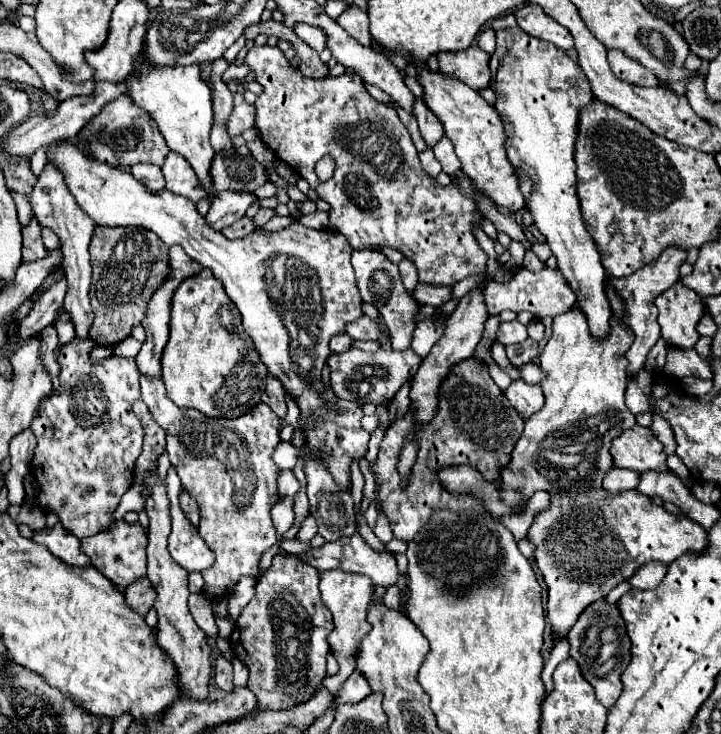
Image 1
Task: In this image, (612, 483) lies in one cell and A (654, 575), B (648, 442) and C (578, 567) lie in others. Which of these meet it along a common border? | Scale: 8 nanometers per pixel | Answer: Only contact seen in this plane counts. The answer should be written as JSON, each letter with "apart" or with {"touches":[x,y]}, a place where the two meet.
{"A":"apart","B":{"touches":[627,469]},"C":{"touches":[618,491]}}

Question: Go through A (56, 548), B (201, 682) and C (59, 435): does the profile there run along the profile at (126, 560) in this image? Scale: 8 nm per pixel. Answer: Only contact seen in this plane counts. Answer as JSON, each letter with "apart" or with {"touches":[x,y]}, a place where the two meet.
{"A":{"touches":[85,553]},"B":{"touches":[145,555]},"C":{"touches":[98,532]}}

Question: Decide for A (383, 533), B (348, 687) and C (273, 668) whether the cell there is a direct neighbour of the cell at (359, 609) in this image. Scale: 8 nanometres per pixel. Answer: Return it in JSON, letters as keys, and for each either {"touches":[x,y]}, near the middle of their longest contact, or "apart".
{"A":"apart","B":{"touches":[345,680]},"C":{"touches":[328,610]}}

